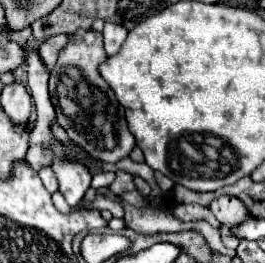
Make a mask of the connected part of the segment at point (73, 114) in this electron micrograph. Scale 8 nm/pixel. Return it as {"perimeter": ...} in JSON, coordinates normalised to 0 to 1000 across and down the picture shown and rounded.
{"perimeter":[[[294,114],[264,129],[264,167],[226,198],[219,243],[189,274],[189,373],[211,418],[211,449],[257,517],[302,548],[347,601],[438,624],[498,578],[513,532],[483,494],[475,418],[438,380],[423,335],[377,289],[370,251],[400,236],[385,175],[385,129],[355,114]]]}

